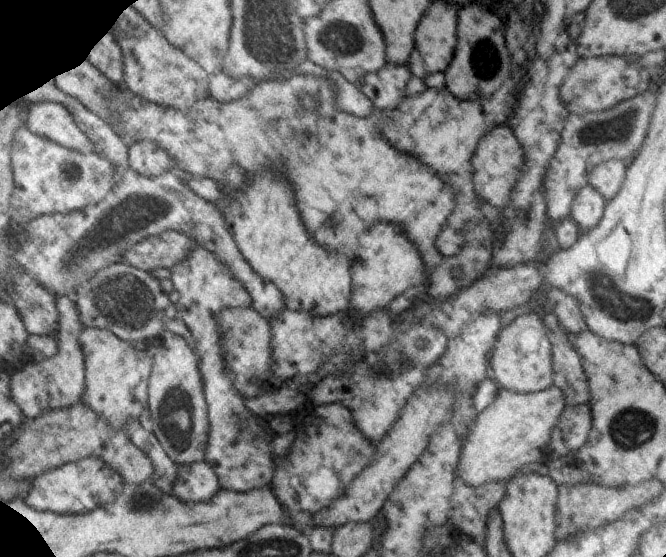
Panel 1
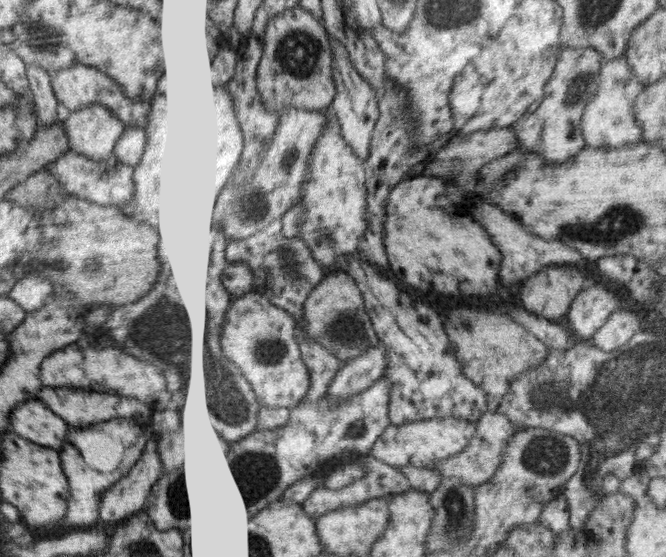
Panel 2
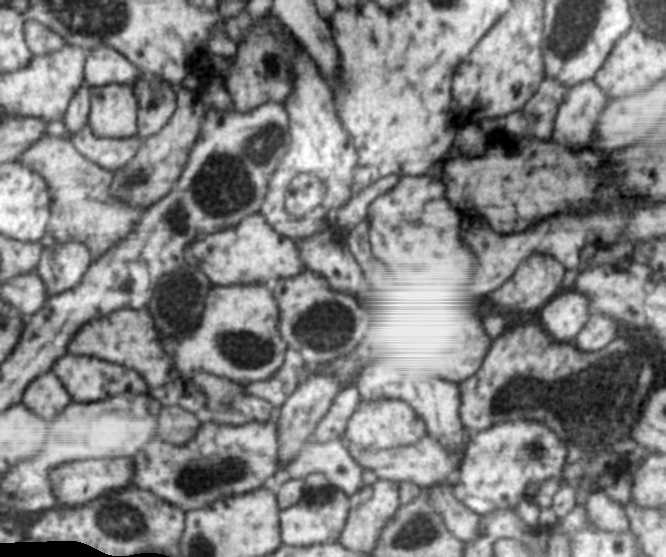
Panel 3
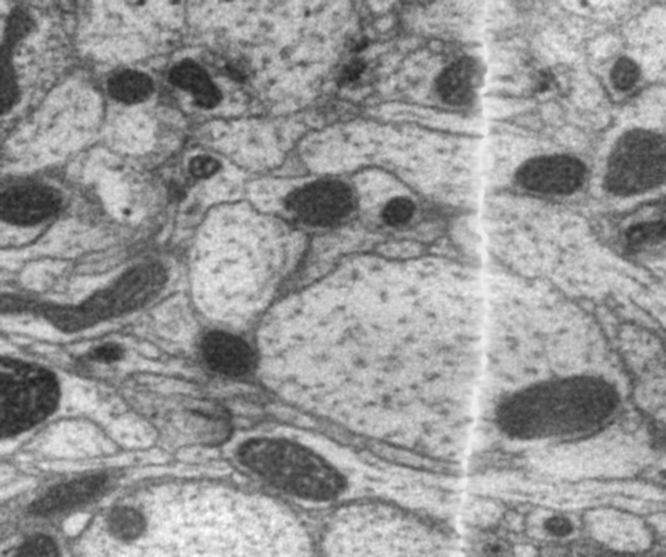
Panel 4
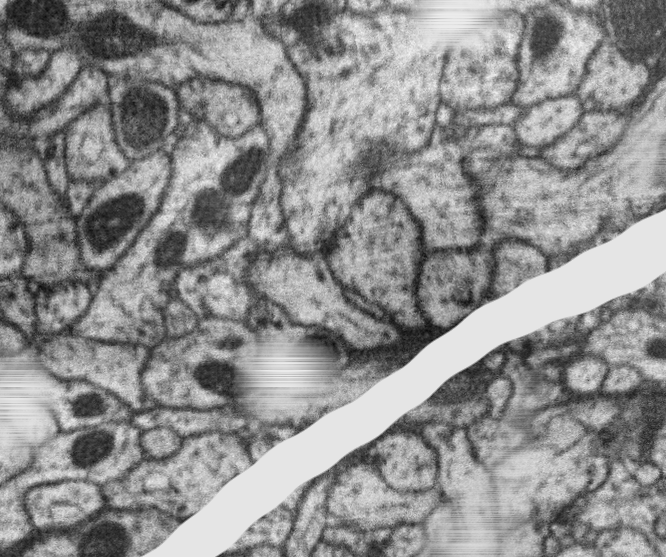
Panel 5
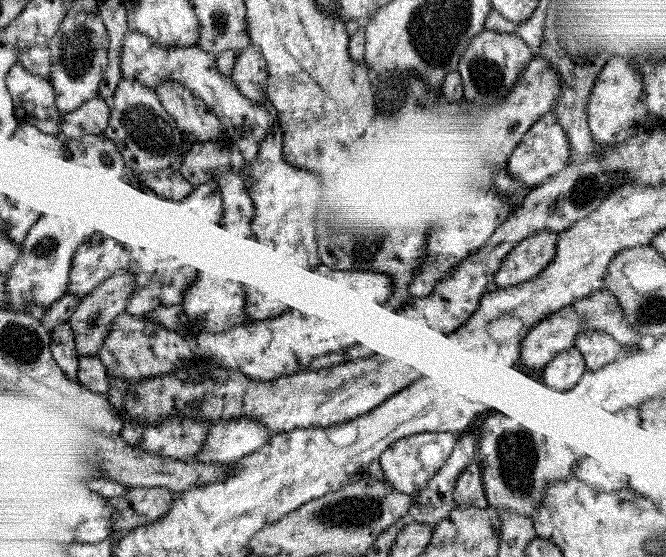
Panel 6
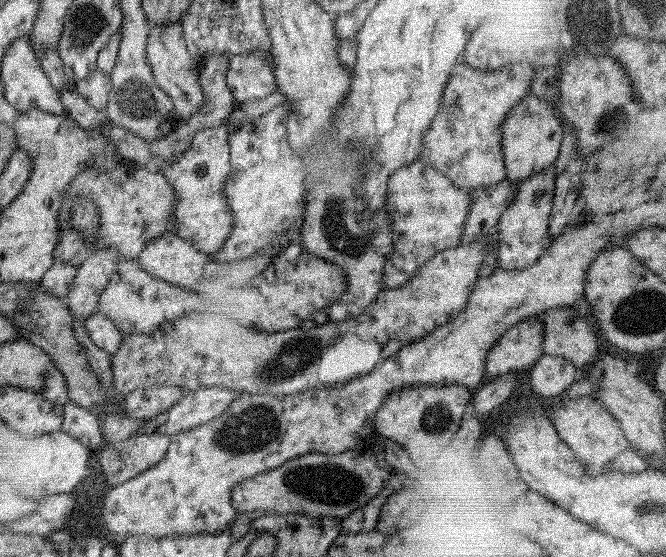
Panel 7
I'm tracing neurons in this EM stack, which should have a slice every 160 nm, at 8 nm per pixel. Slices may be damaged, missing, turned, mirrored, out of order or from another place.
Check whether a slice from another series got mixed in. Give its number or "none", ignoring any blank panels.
4

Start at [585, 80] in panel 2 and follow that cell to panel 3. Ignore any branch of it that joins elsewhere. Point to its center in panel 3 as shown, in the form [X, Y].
[535, 119]

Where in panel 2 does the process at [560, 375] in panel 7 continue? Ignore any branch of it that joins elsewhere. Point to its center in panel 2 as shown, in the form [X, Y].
[588, 311]

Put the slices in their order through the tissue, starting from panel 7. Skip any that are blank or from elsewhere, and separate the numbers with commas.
7, 6, 1, 5, 3, 2

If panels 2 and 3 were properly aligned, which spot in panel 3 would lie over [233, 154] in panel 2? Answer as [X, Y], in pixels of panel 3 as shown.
[210, 137]

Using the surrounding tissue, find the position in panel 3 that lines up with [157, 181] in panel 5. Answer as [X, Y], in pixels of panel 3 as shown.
[168, 152]

